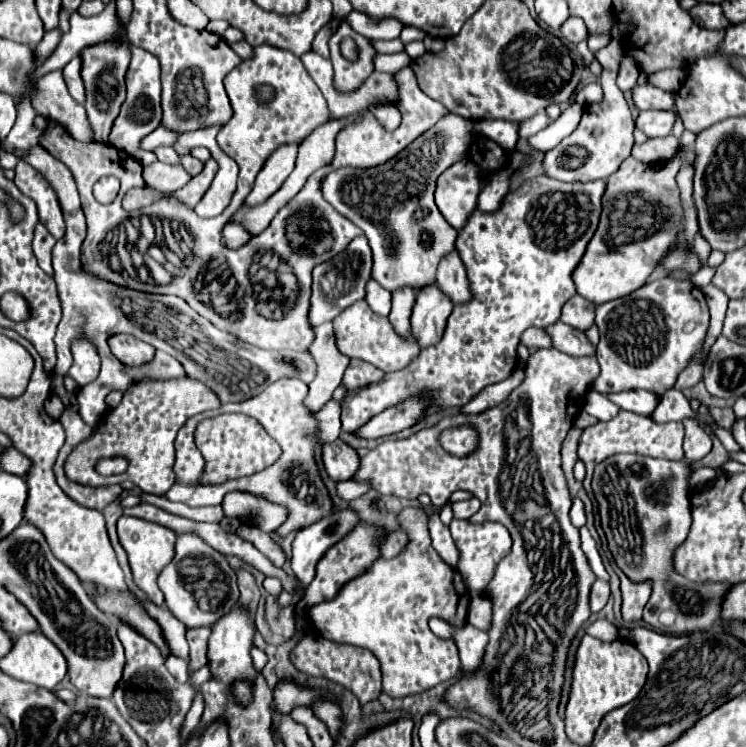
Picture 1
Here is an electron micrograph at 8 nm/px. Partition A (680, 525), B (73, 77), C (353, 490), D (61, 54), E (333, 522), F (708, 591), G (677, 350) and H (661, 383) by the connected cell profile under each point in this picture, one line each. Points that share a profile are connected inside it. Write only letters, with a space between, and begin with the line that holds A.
A F
B
C
D
E
G H

